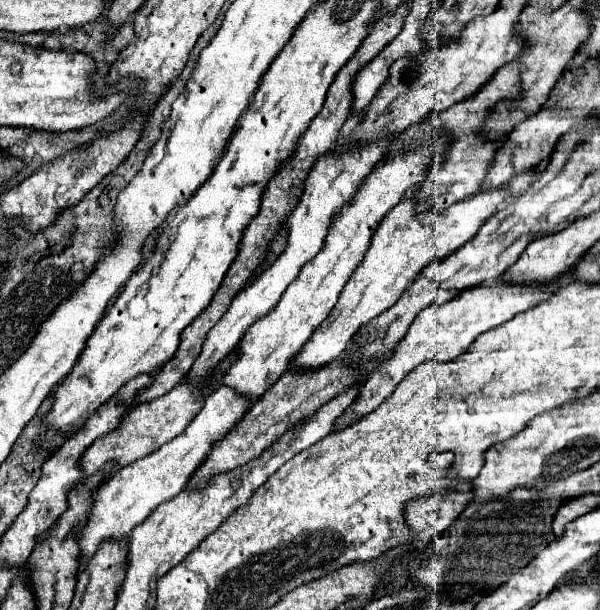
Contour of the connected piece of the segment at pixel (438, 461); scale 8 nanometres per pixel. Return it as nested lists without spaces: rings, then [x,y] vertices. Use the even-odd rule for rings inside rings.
[[[432,452],[428,456],[428,461],[430,464],[434,465],[435,467],[440,467],[438,470],[443,470],[444,474],[450,471],[452,468],[452,462],[454,462],[454,453],[453,452]]]

